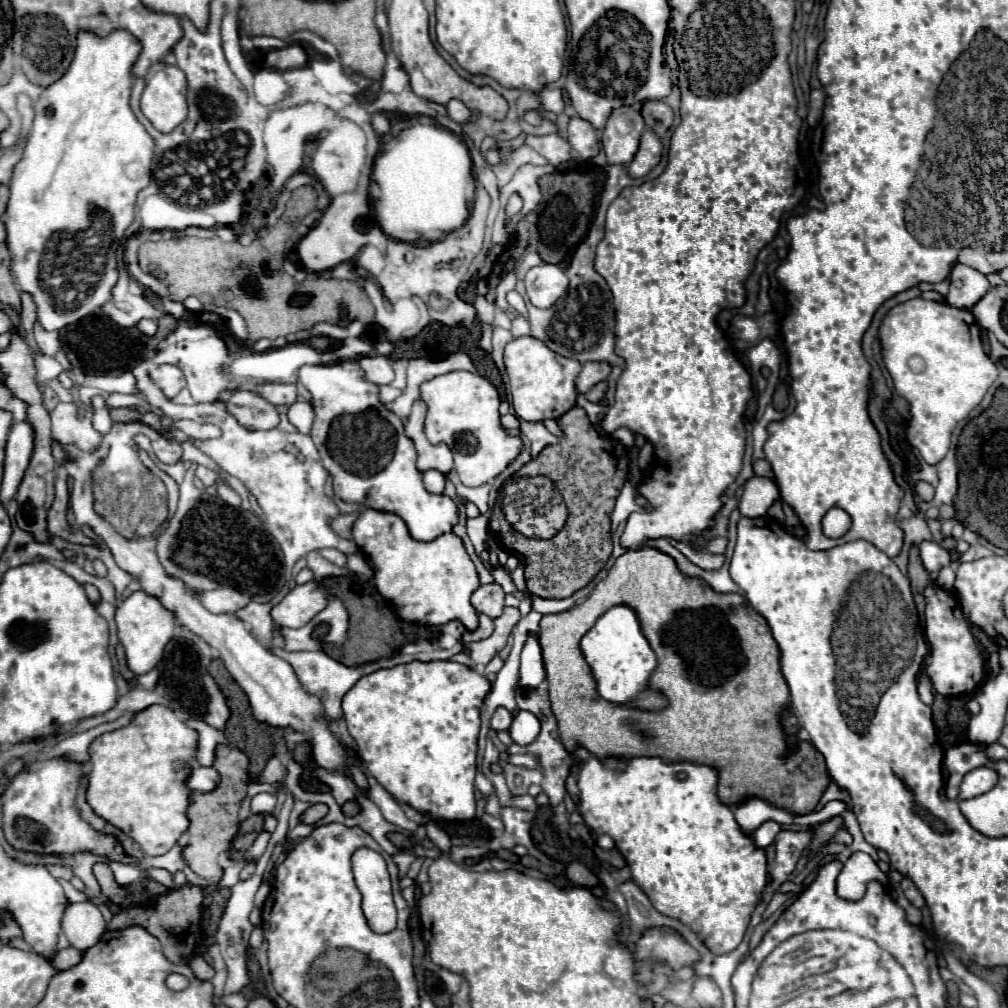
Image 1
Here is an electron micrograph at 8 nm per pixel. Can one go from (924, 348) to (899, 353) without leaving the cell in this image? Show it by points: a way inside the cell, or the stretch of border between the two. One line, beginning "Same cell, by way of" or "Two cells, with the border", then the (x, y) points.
Same cell, by way of (911, 347)

